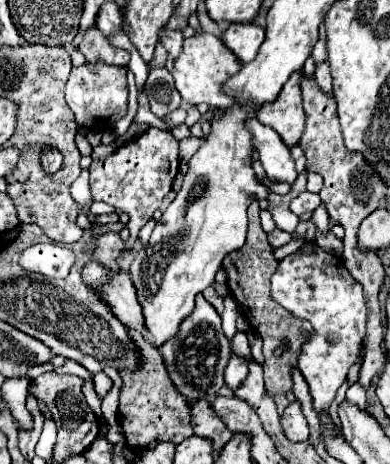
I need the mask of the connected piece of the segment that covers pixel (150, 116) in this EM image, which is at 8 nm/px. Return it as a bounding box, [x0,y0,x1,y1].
[136,91,166,129]

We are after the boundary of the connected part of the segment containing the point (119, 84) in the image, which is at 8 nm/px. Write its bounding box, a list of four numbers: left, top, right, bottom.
[66,61,128,129]

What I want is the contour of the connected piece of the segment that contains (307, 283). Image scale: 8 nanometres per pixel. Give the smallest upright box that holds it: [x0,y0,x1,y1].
[272,245,366,407]

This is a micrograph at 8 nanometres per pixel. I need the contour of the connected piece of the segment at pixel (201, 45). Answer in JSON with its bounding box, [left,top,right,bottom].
[172,31,242,109]

